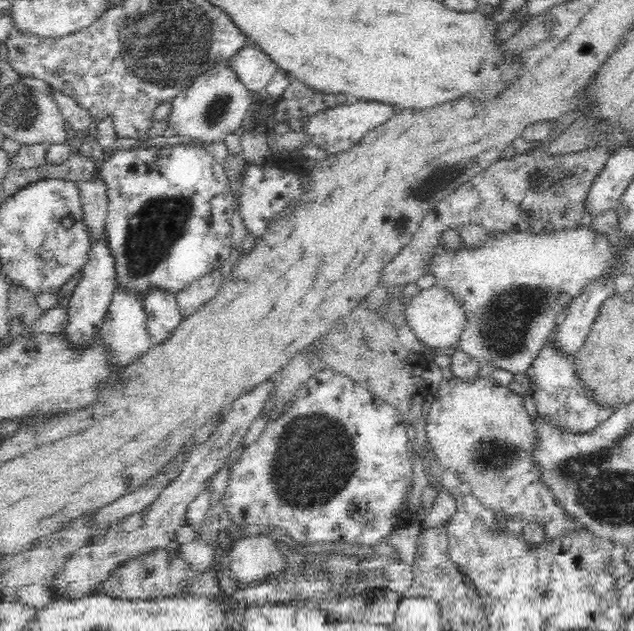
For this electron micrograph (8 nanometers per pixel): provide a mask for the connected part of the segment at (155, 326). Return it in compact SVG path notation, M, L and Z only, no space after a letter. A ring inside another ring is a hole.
M151 291L142 298L147 314L146 324L155 345L166 342L185 318L181 315L176 295L165 291Z

